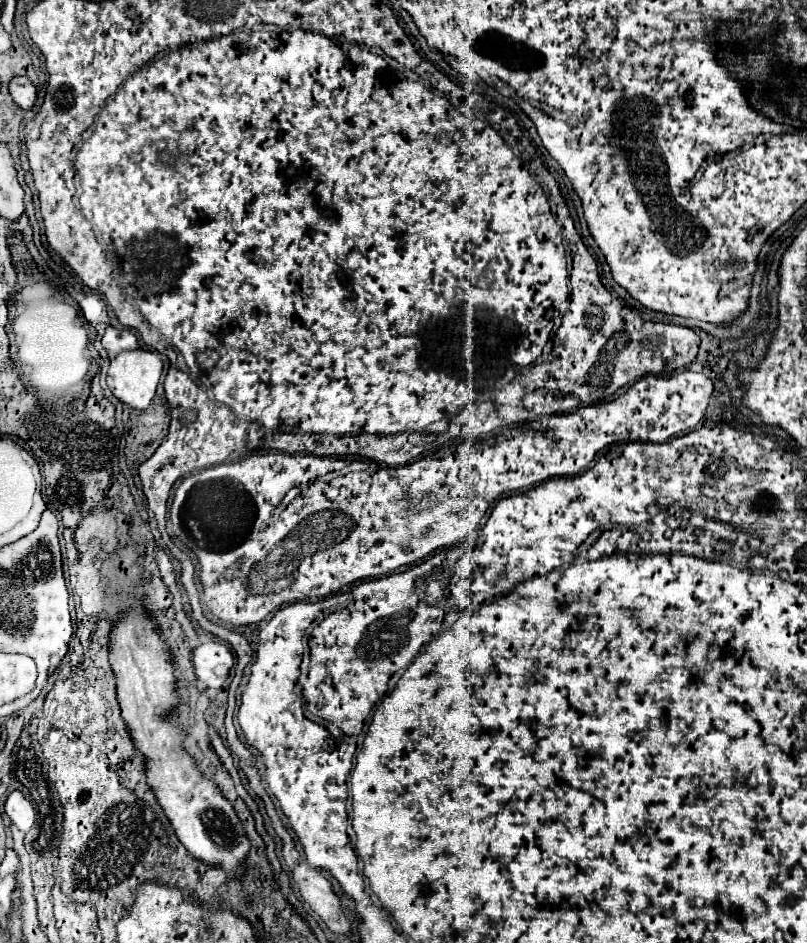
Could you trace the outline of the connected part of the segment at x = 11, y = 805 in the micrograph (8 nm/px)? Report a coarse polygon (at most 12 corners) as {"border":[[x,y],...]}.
{"border":[[13,791],[5,813],[27,833],[35,823],[35,809],[21,791]]}

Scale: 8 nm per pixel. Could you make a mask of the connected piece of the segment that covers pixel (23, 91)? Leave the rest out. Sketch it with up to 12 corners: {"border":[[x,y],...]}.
{"border":[[13,77],[9,93],[25,111],[35,105],[37,93],[29,77]]}

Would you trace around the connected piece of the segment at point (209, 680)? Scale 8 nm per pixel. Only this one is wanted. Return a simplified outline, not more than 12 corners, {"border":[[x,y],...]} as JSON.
{"border":[[225,643],[195,647],[197,679],[221,689],[233,667]]}

